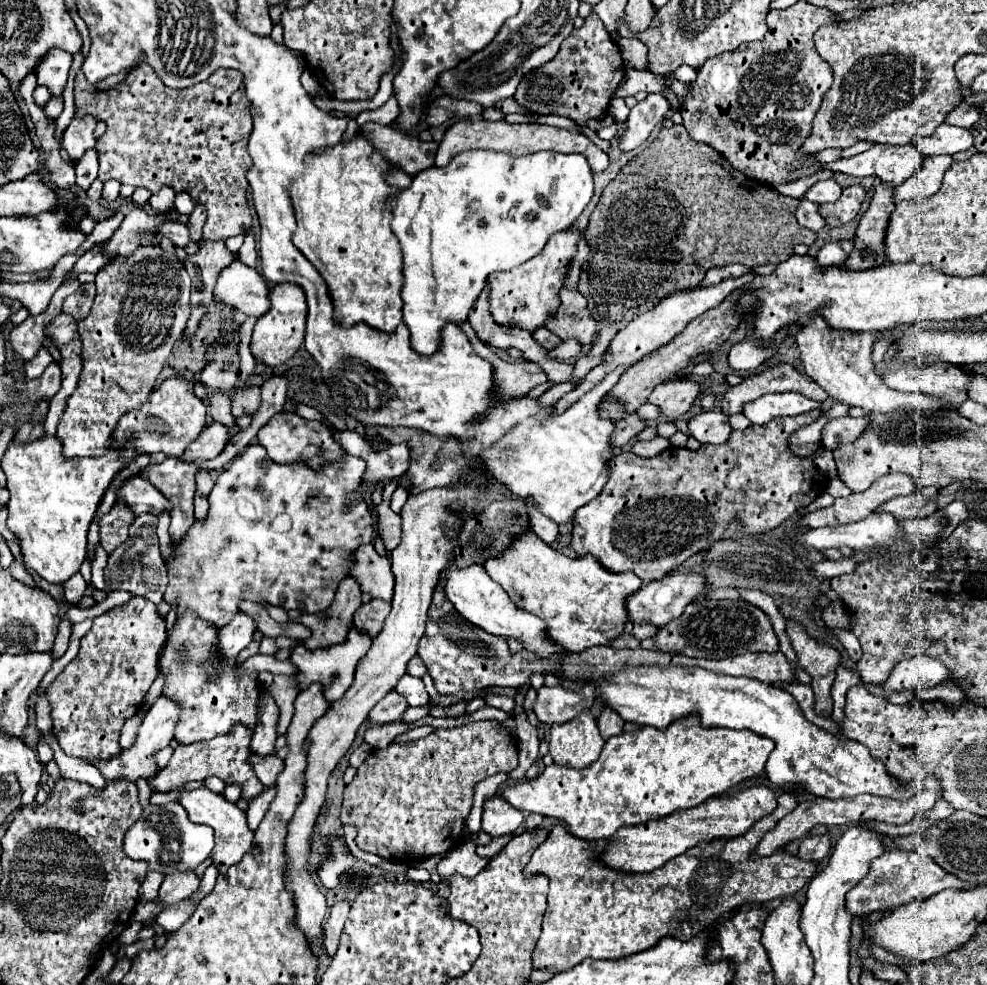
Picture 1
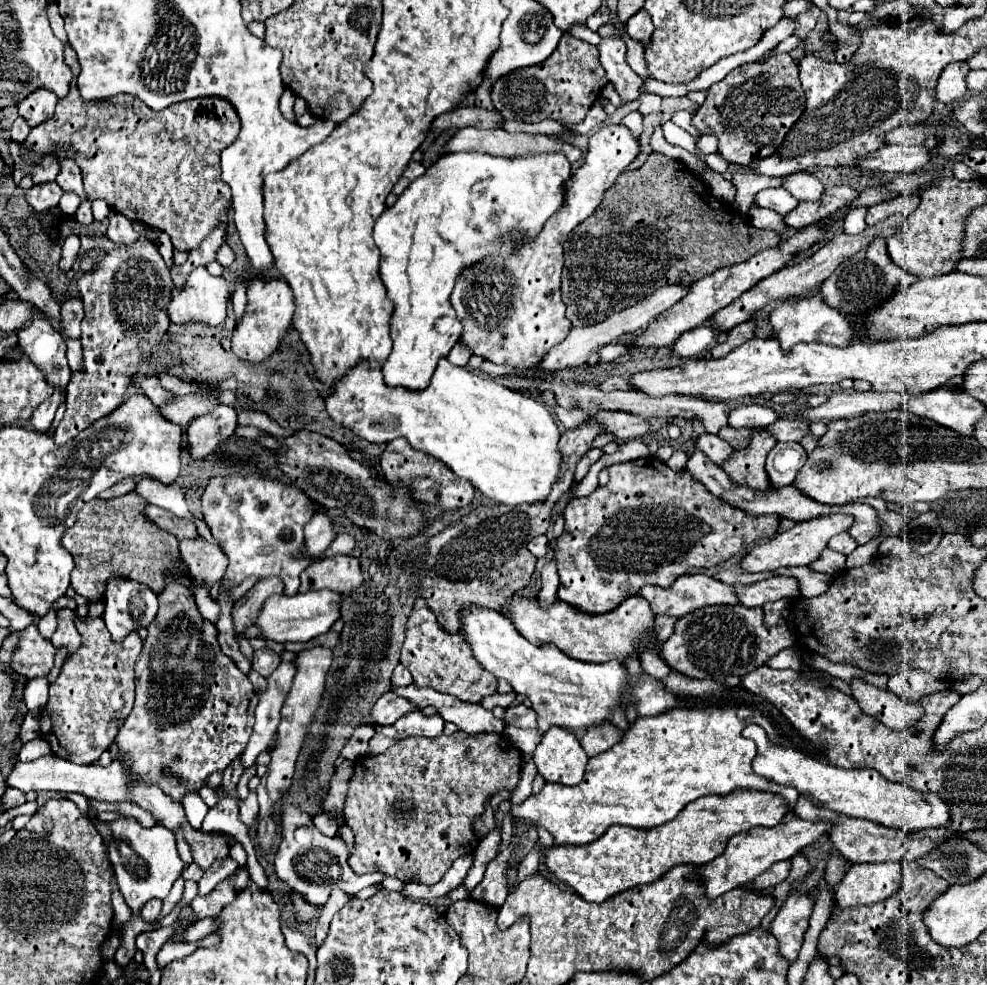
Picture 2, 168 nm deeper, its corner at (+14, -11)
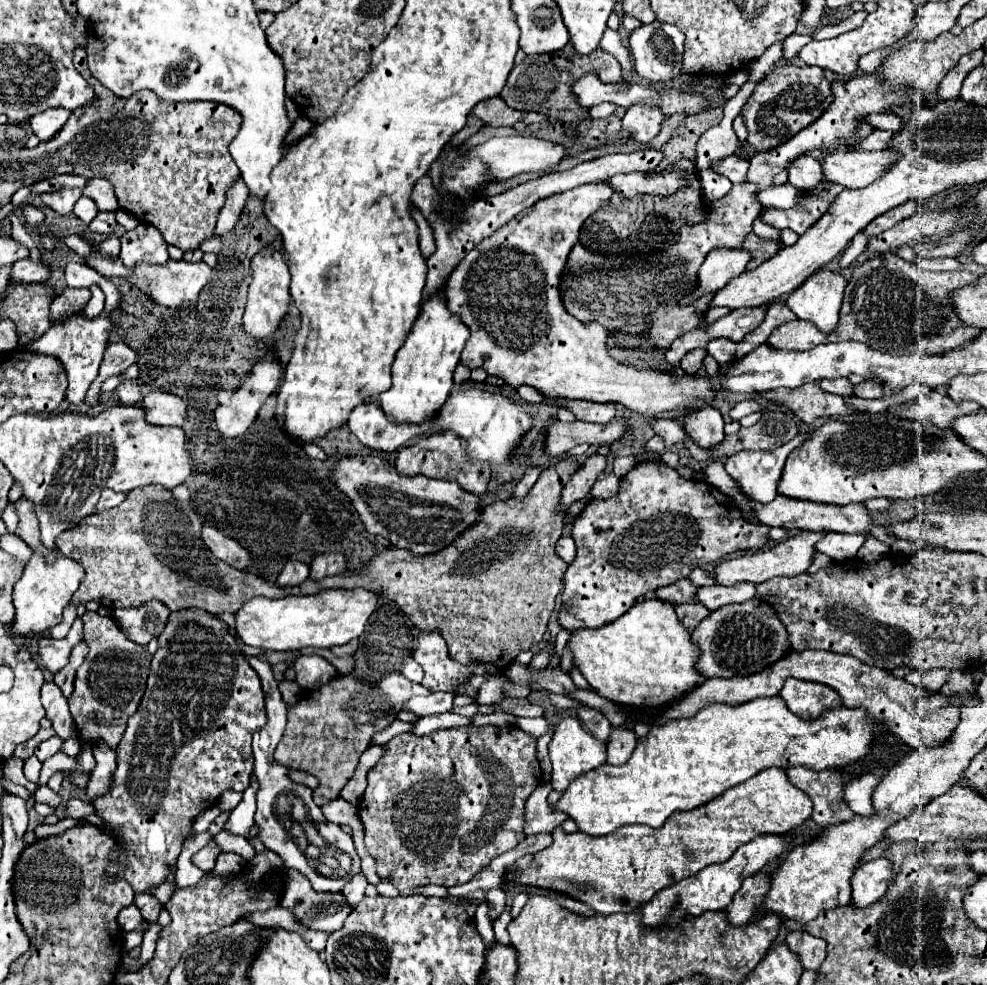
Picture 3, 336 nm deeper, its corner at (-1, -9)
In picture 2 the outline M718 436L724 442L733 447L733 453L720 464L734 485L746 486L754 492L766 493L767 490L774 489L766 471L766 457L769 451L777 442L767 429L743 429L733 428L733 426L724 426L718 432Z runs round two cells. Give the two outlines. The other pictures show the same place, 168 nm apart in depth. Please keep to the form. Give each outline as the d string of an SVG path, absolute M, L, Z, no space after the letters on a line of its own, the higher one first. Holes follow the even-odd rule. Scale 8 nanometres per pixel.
M728 425L719 430L718 436L724 442L729 443L733 449L745 448L749 445L750 438L752 437L752 429L738 429Z
M752 429L749 445L734 449L720 467L726 471L729 481L734 485L766 493L774 489L766 471L766 457L776 442L767 429Z

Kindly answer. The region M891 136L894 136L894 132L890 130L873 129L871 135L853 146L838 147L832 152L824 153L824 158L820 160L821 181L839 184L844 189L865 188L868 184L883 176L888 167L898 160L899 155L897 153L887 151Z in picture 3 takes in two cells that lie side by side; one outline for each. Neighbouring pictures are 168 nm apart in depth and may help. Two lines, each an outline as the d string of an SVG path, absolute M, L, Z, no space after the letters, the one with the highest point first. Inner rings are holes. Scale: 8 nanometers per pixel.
M873 129L871 135L865 140L860 140L857 144L847 147L847 151L881 151L887 149L891 136L894 132L890 130Z
M838 147L823 154L820 160L821 181L839 184L844 189L865 188L885 174L896 160L897 153L881 151L847 151Z

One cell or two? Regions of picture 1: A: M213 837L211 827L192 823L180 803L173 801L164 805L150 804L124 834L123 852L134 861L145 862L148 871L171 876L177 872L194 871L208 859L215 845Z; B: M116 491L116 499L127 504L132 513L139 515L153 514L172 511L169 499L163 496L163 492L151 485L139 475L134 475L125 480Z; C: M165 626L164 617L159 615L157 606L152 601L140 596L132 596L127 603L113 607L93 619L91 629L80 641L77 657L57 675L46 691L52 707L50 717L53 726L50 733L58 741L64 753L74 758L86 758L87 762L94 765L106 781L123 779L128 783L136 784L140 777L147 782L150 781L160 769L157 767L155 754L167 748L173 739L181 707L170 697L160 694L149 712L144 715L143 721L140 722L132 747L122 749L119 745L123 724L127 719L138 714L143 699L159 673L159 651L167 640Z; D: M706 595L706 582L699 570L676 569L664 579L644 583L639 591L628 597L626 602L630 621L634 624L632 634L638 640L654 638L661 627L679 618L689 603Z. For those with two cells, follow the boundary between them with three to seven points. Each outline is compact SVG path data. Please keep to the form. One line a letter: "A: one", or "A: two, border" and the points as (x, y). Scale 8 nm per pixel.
A: one
B: one
C: two, border (122, 749), (107, 759), (86, 759)
D: two, border (633, 623), (648, 622), (660, 627)

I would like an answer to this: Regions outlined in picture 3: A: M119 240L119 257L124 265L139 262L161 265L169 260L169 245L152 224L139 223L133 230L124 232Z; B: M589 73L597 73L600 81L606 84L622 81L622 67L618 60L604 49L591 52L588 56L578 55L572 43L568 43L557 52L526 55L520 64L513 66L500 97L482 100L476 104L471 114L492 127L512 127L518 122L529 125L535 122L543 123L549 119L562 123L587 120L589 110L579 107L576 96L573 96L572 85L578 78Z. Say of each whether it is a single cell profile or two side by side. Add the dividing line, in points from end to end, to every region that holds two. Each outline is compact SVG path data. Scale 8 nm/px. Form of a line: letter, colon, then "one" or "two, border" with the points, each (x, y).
A: one
B: two, border (500, 96), (509, 107), (522, 111), (537, 111), (549, 118)

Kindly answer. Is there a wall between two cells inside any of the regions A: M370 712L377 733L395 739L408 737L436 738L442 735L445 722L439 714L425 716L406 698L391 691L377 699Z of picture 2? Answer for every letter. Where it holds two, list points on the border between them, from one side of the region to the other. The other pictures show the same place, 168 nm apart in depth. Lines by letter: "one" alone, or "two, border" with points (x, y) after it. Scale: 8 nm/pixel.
A: two, border (416, 709), (407, 711), (389, 725), (379, 725), (377, 727)

